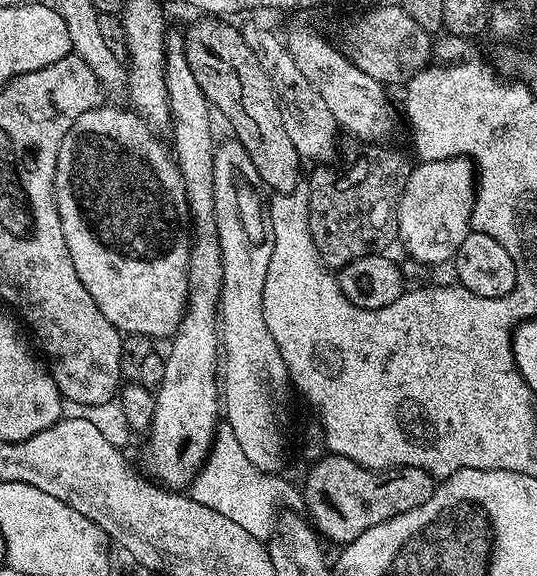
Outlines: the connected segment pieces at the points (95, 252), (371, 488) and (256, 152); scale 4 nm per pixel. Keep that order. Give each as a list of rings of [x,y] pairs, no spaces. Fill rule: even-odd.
[[[101,106],[91,108],[66,134],[62,146],[58,150],[58,166],[56,167],[56,205],[58,214],[62,220],[62,235],[66,238],[66,250],[70,250],[70,258],[74,261],[74,270],[78,270],[78,278],[86,290],[90,290],[90,298],[98,302],[98,310],[106,314],[121,334],[130,336],[147,336],[153,341],[171,338],[176,335],[176,327],[182,322],[184,309],[188,307],[188,259],[192,253],[193,229],[190,227],[190,213],[188,199],[186,198],[186,186],[182,182],[180,168],[176,165],[173,153],[160,141],[161,137],[152,131],[135,111],[124,108],[108,108]]]
[[[324,454],[315,461],[302,485],[302,504],[308,507],[307,519],[325,541],[333,540],[336,546],[354,542],[370,526],[378,526],[414,506],[422,506],[430,494],[436,492],[437,477],[421,468],[389,468],[377,470],[363,468],[350,458]]]
[[[200,18],[197,24],[190,25],[188,32],[183,33],[186,62],[190,62],[194,82],[198,82],[209,105],[228,119],[228,124],[232,127],[231,135],[244,147],[246,154],[250,154],[250,162],[254,162],[254,170],[258,170],[260,175],[260,184],[265,189],[273,188],[271,191],[276,194],[295,192],[299,185],[296,183],[299,180],[301,183],[302,180],[302,158],[298,150],[294,150],[294,142],[290,142],[290,137],[286,135],[286,126],[282,126],[282,110],[266,70],[262,70],[258,58],[254,58],[254,50],[246,46],[243,31],[232,24],[235,23],[224,18]]]

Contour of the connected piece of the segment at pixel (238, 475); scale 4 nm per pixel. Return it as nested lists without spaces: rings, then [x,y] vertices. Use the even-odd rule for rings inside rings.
[[[226,422],[221,423],[200,473],[192,480],[190,495],[202,502],[202,506],[210,506],[210,510],[218,510],[218,514],[231,518],[237,526],[246,530],[246,534],[267,541],[276,531],[280,510],[276,506],[276,488],[260,488],[260,484],[256,484],[256,476],[252,476],[254,468],[242,446],[236,444],[234,430]]]

